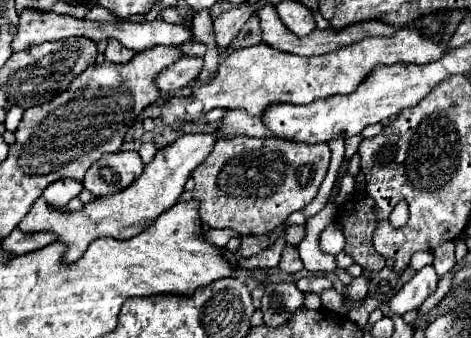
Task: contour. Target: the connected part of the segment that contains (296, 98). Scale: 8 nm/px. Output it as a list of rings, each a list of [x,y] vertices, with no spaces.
[[[406,25],[398,29],[390,37],[368,37],[360,43],[342,47],[338,51],[316,55],[316,57],[302,57],[294,53],[282,53],[266,43],[258,43],[252,47],[234,49],[216,71],[216,77],[194,89],[188,97],[170,97],[162,105],[160,119],[164,125],[174,125],[176,121],[194,121],[214,107],[224,109],[244,109],[252,117],[262,117],[268,105],[274,103],[294,103],[306,105],[316,99],[324,99],[336,93],[350,93],[354,91],[366,75],[378,65],[394,65],[394,63],[432,63],[440,59],[448,49],[448,41],[434,43],[430,41],[420,29],[414,25]]]

